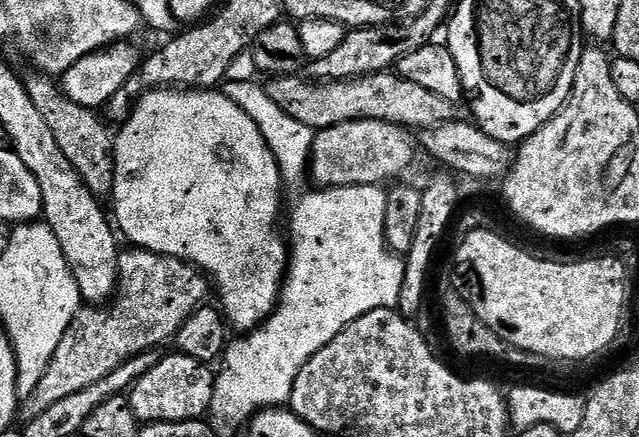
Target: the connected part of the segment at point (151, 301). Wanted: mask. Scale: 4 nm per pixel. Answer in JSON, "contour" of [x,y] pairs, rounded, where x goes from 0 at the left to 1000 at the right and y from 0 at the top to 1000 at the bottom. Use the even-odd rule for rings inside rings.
{"contour":[[[222,572],[194,574],[186,590],[186,659],[189,675],[186,686],[186,714],[166,714],[161,700],[131,703],[121,721],[117,735],[108,746],[108,755],[99,769],[64,865],[64,874],[41,908],[34,927],[34,950],[53,957],[70,947],[89,920],[99,911],[108,911],[111,902],[127,902],[127,892],[139,892],[158,865],[177,856],[177,847],[188,842],[205,817],[219,812],[232,801],[247,799],[247,787],[266,780],[280,760],[282,746],[305,714],[307,705],[319,693],[327,668],[327,641],[302,604],[293,604],[288,595],[279,595],[269,586],[247,586],[244,577]]]}

